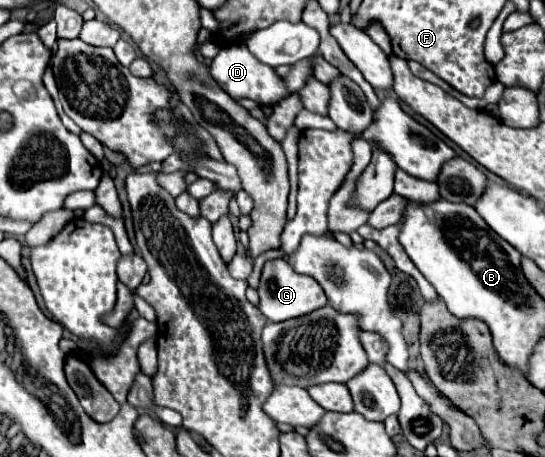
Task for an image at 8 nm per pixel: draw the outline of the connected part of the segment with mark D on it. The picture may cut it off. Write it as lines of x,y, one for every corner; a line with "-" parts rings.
228,45
222,47
218,51
218,55
212,59
210,63
210,75
214,77
214,81
232,97
232,99
252,99
258,105
274,105
280,99
284,99
288,95
284,81
274,73
274,69
270,69
268,65
262,65
250,51
246,45

